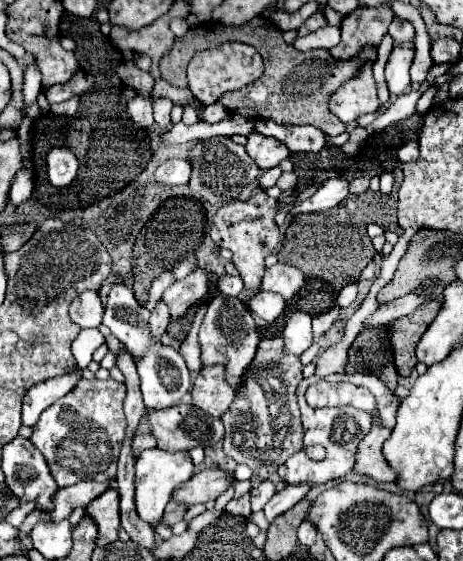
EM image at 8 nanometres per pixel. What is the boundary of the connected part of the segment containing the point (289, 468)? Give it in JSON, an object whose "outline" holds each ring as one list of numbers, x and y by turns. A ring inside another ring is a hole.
{"outline":[[317,376,301,380,301,384,297,386,297,400,299,400,301,420,303,420,303,428,305,428,305,448,319,444,319,446,323,446,327,450,327,454,325,454,325,458,321,462,311,460,307,456,305,448,295,452,293,456,289,456,287,462,279,468,279,476,287,484,309,482,309,484,317,486,317,484,325,484,329,480,343,478,347,472,353,470,357,446,363,440,363,436,369,432,369,428,371,428,371,416,367,412,363,412,363,410,355,410,351,406,341,406,341,408,311,408,305,402,305,390,307,390,307,386,311,386,317,380,319,380]]}

